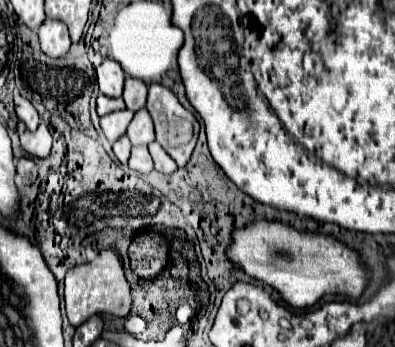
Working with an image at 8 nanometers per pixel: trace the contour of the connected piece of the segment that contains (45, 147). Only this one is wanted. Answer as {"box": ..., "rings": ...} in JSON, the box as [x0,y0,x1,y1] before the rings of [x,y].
{"box":[17,122,51,158],"rings":[[[23,122],[17,124],[17,134],[21,138],[21,148],[33,158],[45,158],[51,152],[51,132],[45,124],[39,124],[35,132],[29,132]]]}

